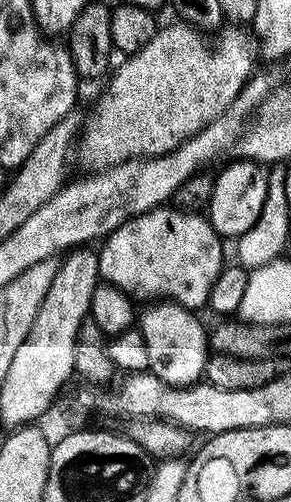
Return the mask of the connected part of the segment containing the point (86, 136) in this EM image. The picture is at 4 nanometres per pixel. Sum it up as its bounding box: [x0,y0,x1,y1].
[78,20,258,171]

